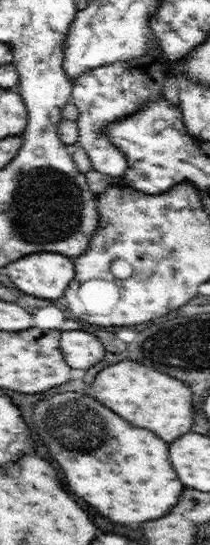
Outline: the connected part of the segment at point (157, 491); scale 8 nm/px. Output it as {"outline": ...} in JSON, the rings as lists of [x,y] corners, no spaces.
{"outline":[[[76,391],[46,397],[34,407],[32,421],[34,433],[42,439],[52,457],[62,467],[70,491],[76,493],[80,499],[88,501],[104,517],[126,525],[144,523],[160,519],[178,503],[184,485],[178,481],[178,475],[168,459],[168,443],[148,429],[130,425],[126,419],[118,417],[108,407],[102,407],[94,397]]]}

